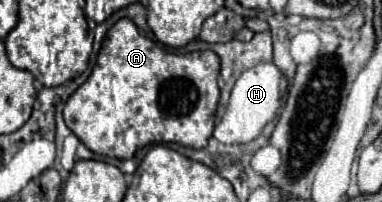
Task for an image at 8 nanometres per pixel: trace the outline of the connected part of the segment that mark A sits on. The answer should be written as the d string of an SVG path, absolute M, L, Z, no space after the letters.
M121 18L107 32L91 76L69 96L63 118L89 150L107 158L133 158L137 148L161 142L205 148L215 126L217 76L215 52L167 52L143 36L129 18Z

